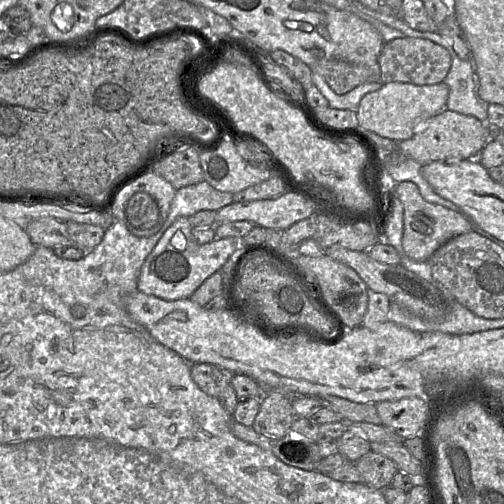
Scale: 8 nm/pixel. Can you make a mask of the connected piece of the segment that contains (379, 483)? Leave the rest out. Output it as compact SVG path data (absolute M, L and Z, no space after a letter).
M373 451L359 458L354 465L361 475L360 483L376 490L390 486L394 475L398 472L392 460Z

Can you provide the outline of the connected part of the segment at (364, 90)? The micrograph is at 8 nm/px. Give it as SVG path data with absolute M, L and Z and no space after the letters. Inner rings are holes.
M312 72L314 85L319 89L321 94L328 100L331 108L352 110L357 113L361 99L369 92L376 91L382 87L382 82L362 84L350 92L339 95L336 94L327 84L324 78L316 72Z

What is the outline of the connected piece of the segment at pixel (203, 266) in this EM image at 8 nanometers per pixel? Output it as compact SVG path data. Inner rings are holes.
M188 217L176 219L163 233L158 243L142 265L138 278L138 290L164 300L189 298L192 293L240 249L240 240L233 237L215 239L199 244L192 236Z

